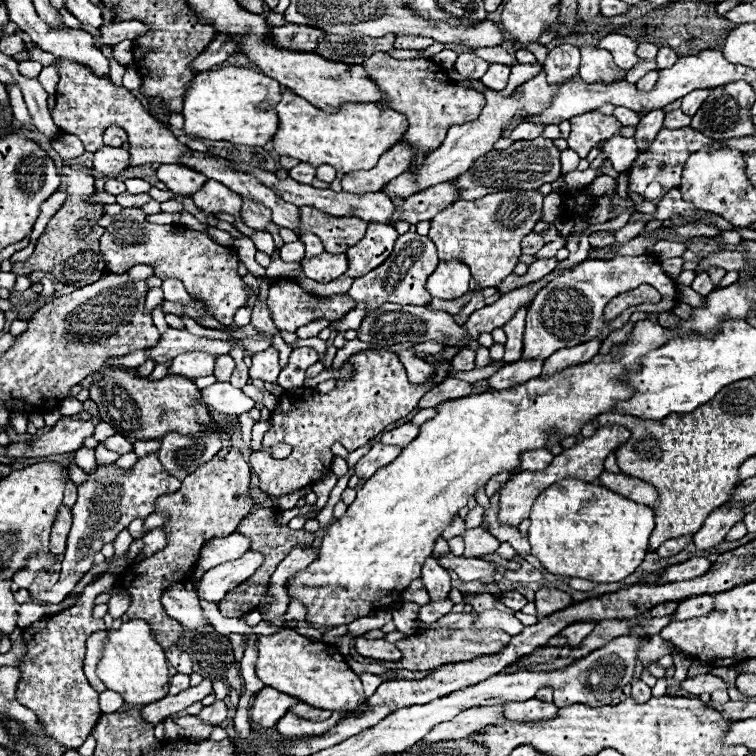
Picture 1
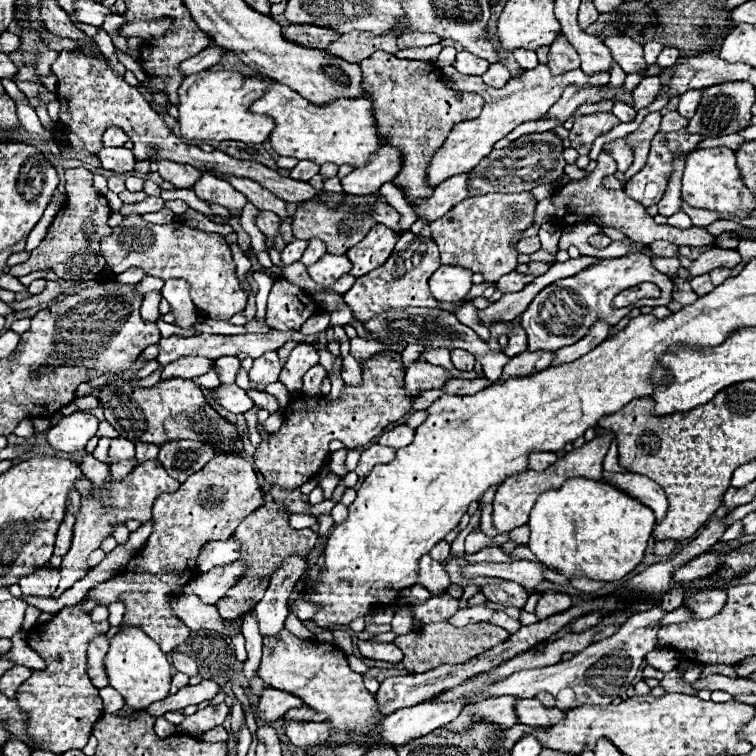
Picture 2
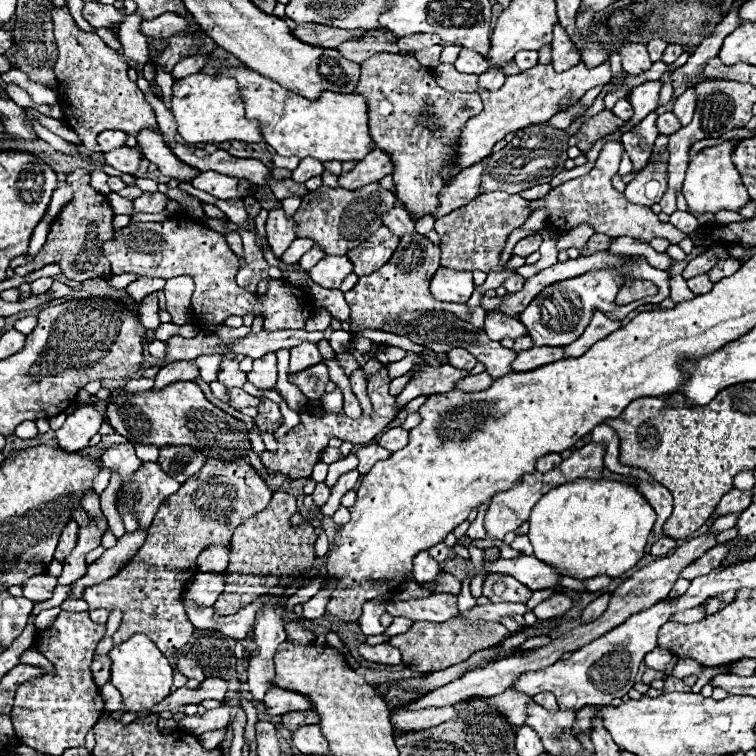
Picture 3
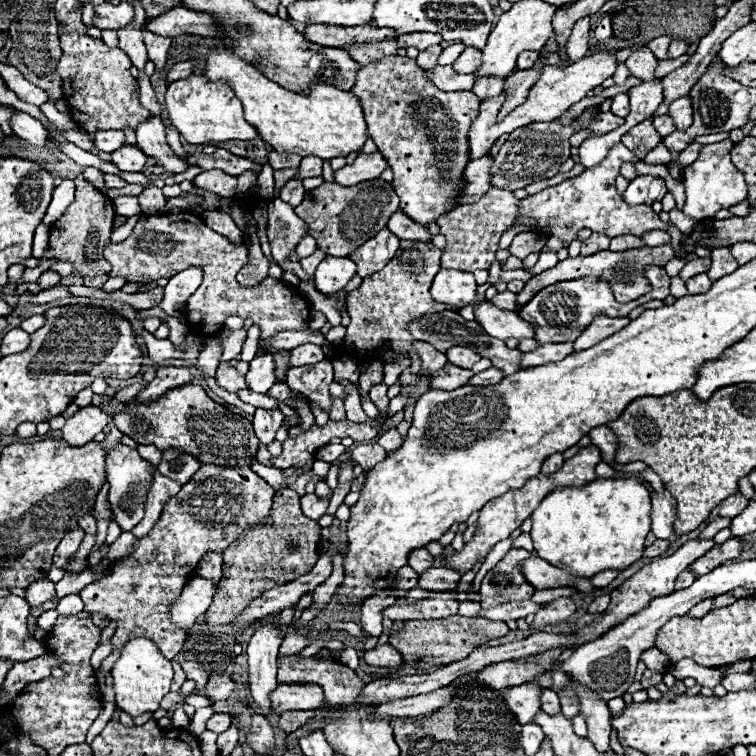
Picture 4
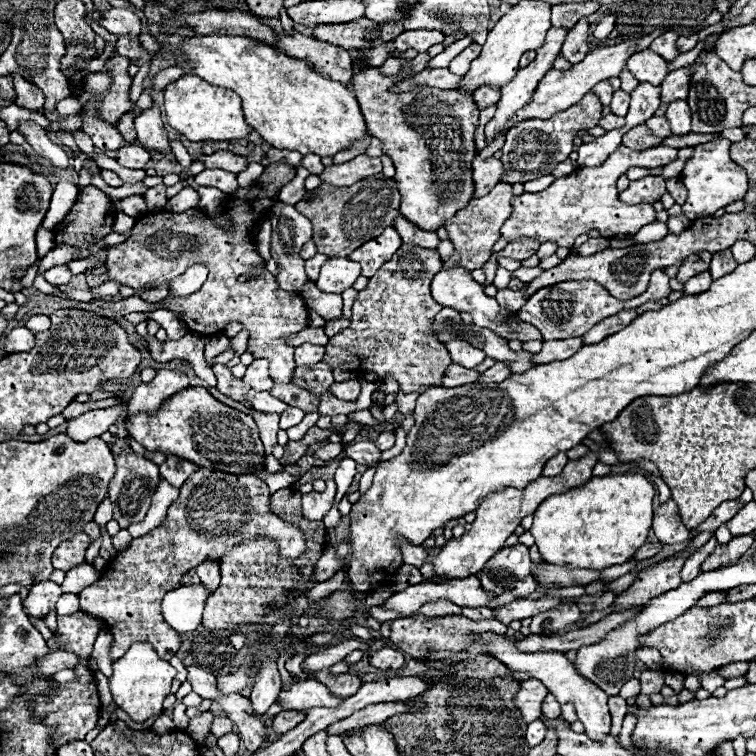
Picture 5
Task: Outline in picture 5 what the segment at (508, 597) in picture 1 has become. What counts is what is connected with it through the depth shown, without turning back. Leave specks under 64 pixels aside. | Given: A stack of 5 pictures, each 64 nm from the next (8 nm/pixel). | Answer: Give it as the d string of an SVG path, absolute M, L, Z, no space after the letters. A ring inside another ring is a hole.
M522 544L502 548L494 554L480 572L480 584L494 594L512 594L514 598L528 598L536 590L536 580L530 574L528 548Z

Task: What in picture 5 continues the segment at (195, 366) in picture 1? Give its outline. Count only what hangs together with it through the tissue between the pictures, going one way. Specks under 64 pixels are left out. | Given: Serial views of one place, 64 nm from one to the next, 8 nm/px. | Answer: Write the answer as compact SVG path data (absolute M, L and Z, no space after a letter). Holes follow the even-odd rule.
M162 368L156 372L156 378L152 382L142 382L136 386L132 398L128 400L128 414L138 414L138 412L156 412L160 404L170 398L172 394L188 388L188 376L180 370L172 368Z

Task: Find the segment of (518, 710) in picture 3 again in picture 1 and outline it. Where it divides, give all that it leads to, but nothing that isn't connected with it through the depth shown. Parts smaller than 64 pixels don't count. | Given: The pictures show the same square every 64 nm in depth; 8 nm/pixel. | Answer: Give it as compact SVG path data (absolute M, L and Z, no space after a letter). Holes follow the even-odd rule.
M504 704L464 710L456 718L452 718L450 722L442 722L440 726L434 726L422 738L422 742L446 742L446 740L466 738L468 734L472 734L488 724L494 724L494 720L504 720L502 708L504 708Z

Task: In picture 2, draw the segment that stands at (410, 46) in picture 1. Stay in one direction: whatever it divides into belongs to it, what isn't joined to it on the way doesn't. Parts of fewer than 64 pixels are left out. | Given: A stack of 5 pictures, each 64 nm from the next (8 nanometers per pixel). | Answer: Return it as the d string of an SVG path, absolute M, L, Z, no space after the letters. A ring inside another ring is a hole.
M412 32L412 34L398 36L400 48L424 48L424 46L432 46L438 42L440 42L440 38L436 34L430 34L430 32Z

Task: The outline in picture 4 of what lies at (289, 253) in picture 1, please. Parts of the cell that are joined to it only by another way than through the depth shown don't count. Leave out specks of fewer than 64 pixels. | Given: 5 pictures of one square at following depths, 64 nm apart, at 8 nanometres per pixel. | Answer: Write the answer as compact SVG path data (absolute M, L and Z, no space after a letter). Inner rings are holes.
M304 236L304 238L296 244L296 250L290 254L290 260L294 262L294 254L296 254L296 258L306 258L306 256L310 256L314 250L316 250L316 240L312 240L310 236Z

